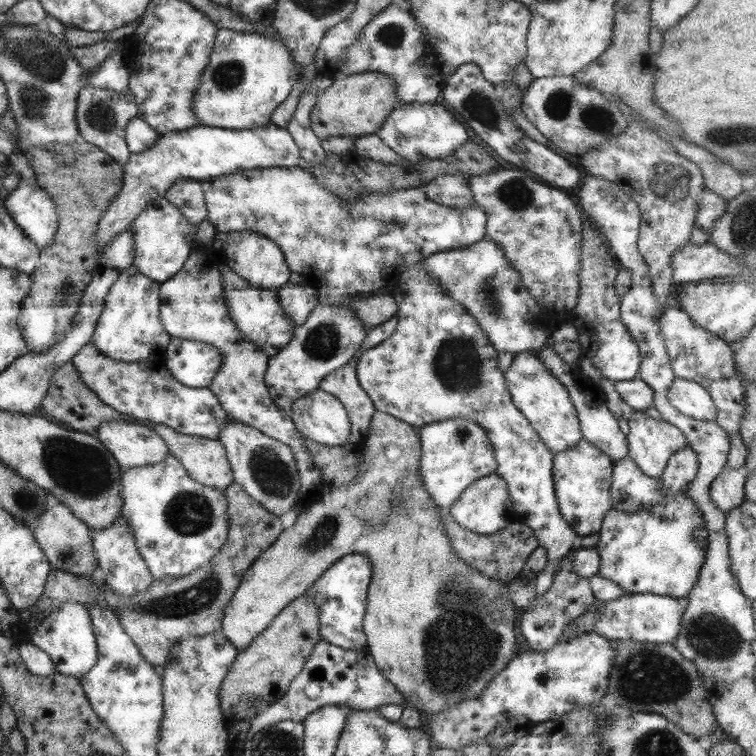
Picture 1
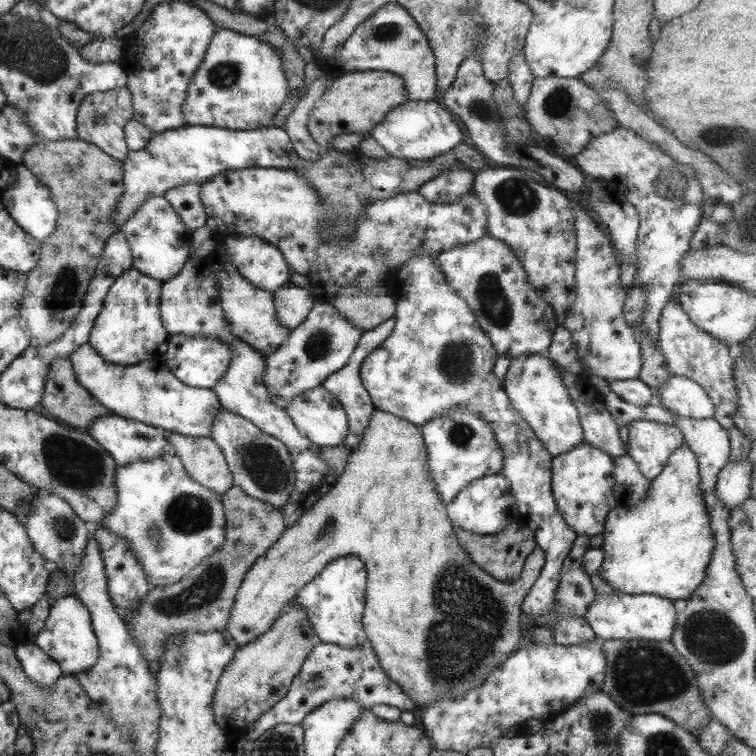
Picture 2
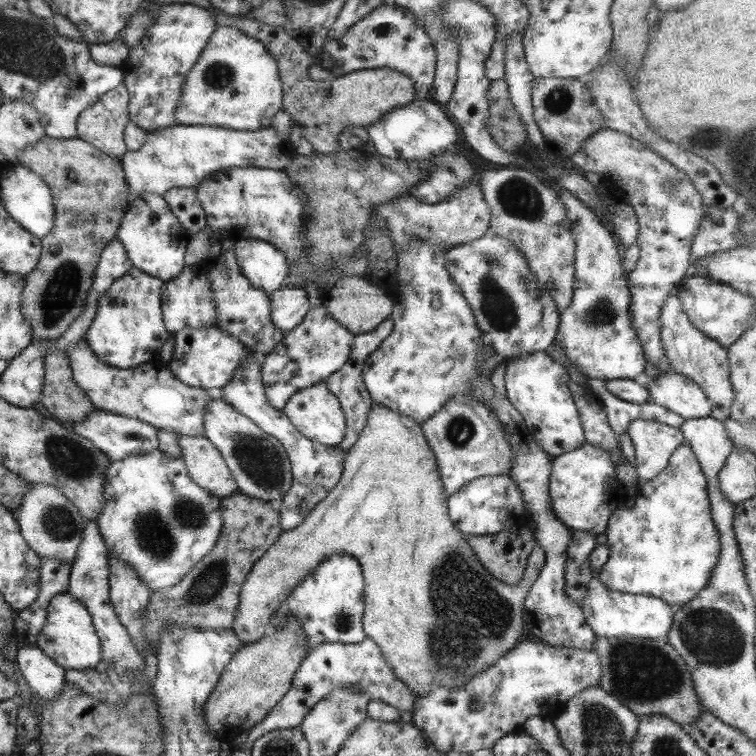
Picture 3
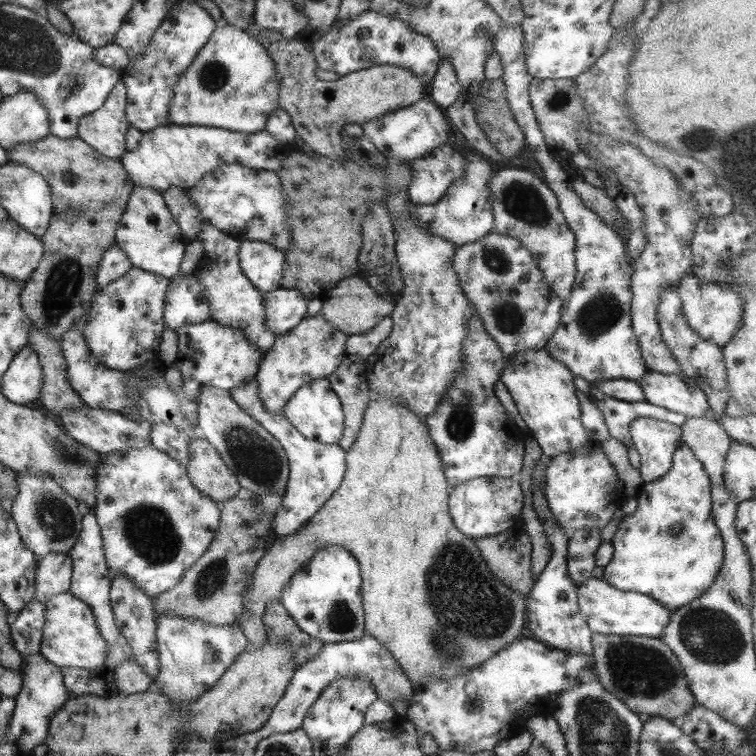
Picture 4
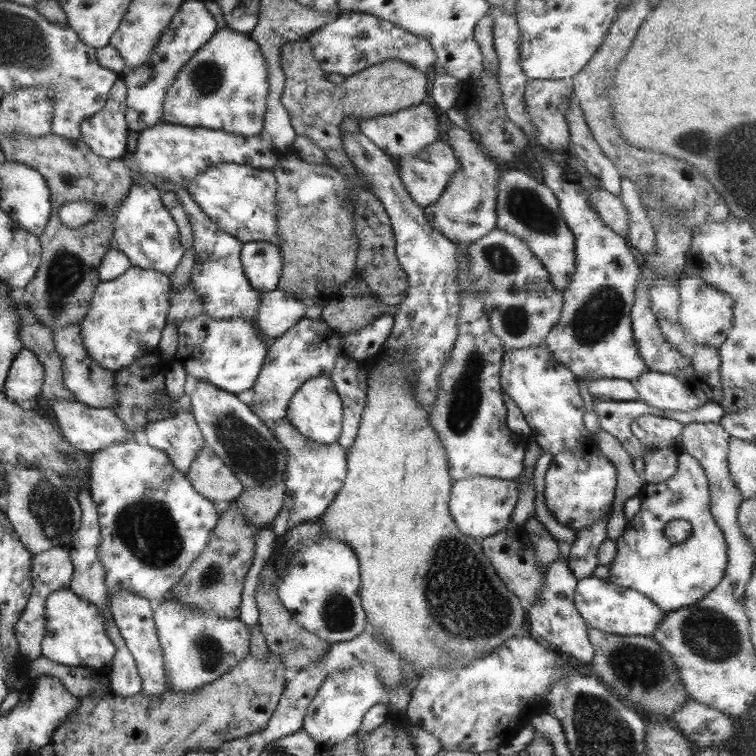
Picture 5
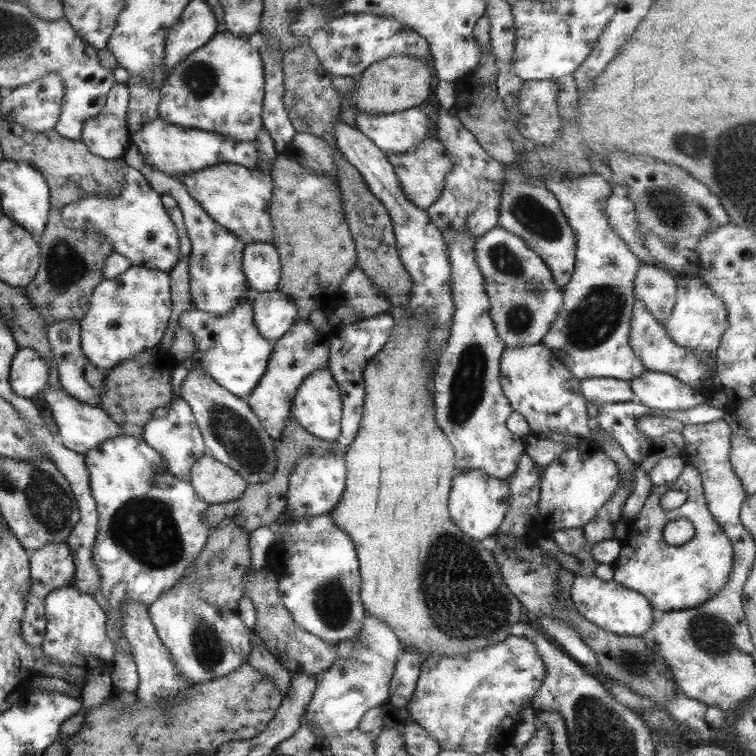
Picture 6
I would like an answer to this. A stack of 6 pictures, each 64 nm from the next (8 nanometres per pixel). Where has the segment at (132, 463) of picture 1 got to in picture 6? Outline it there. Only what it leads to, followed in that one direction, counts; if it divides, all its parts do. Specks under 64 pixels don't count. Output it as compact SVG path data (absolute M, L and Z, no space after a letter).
M45 386L40 392L40 396L46 402L55 421L61 444L77 454L83 455L87 451L97 448L101 442L121 434L119 426L109 418L108 414L105 414L105 410L85 404L69 396L63 389Z

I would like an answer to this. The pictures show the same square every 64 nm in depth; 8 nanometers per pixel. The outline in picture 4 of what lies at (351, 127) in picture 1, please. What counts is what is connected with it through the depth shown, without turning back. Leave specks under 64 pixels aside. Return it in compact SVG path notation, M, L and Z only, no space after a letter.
M249 24L243 28L255 37L274 62L276 75L280 77L276 104L289 117L296 136L311 151L337 162L341 147L340 131L343 125L362 125L390 111L411 106L423 97L422 80L409 70L397 65L370 66L363 70L339 76L333 81L320 81L314 77L314 56L309 45L295 38L283 38L275 30Z

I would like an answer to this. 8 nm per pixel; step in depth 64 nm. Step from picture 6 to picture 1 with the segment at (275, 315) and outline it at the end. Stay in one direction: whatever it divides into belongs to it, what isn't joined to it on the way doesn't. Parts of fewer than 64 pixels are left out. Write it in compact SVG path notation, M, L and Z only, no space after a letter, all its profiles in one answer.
M305 282L285 283L277 290L277 300L283 314L299 326L311 313L311 309L318 304L313 287Z

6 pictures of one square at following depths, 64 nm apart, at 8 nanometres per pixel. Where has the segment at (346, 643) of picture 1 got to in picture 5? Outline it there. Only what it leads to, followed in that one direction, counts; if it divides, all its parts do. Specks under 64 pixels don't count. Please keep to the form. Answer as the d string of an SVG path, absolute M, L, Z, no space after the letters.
M313 519L295 525L280 538L281 545L293 551L288 556L288 568L276 583L277 599L290 612L293 621L306 632L329 644L351 640L367 627L366 617L360 604L360 573L358 560L345 542L321 535L321 521Z

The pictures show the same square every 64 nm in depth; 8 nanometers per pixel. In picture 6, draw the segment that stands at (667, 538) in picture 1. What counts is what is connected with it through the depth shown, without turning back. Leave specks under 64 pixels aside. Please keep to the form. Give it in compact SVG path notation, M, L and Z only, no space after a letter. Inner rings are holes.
M684 462L681 474L678 474L673 482L651 486L642 508L627 526L626 534L621 539L621 550L612 564L612 581L641 594L656 613L701 606L727 583L733 567L731 541L708 511L703 482L692 462ZM667 490L683 492L685 500L673 510L663 511L659 500ZM677 518L689 520L694 534L684 544L669 545L663 539L663 527L670 520Z

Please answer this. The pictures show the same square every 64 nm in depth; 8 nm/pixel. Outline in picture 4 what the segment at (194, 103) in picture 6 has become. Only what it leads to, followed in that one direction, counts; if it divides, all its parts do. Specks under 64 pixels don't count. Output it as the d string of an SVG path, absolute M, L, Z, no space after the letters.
M220 23L210 34L205 45L197 52L191 65L177 79L172 89L166 118L168 124L177 126L209 126L231 132L254 134L265 128L267 118L277 108L278 87L276 86L274 62L260 42L245 30Z

